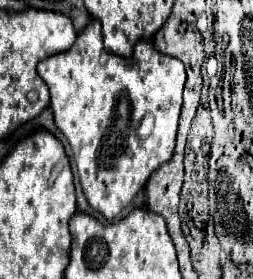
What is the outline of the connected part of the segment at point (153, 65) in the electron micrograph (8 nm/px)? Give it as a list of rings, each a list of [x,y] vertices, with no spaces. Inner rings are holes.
[[[92,20],[84,32],[78,34],[74,46],[68,52],[38,62],[38,74],[50,88],[50,108],[54,112],[54,122],[70,142],[86,200],[94,210],[112,220],[132,202],[138,190],[148,182],[150,174],[156,172],[162,164],[170,162],[174,154],[178,116],[182,110],[182,90],[186,84],[184,64],[158,52],[146,40],[136,44],[132,58],[116,56],[102,44],[100,22]],[[146,114],[154,118],[152,132],[148,136],[140,136],[138,128]]]

